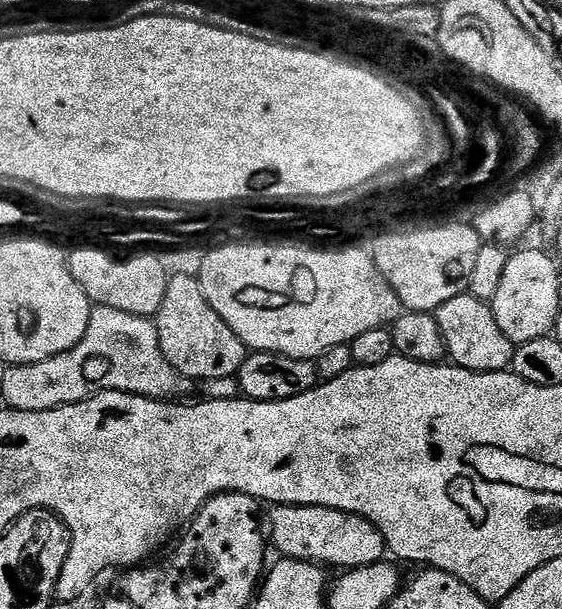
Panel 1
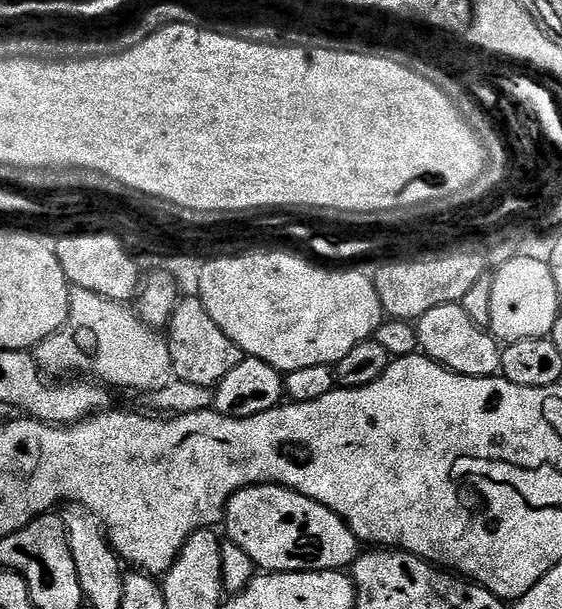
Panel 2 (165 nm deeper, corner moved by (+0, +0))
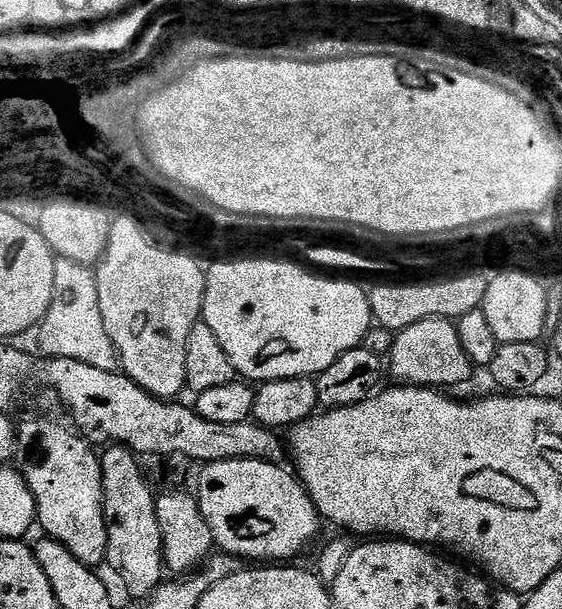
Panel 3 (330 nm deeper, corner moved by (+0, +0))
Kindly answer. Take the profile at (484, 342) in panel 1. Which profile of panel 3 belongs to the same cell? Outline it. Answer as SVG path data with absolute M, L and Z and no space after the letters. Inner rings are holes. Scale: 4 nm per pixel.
M443 318L414 322L414 326L406 326L400 332L395 333L390 353L391 360L390 376L396 379L393 381L399 382L404 386L452 390L448 388L456 388L459 384L466 383L471 378L472 372L474 373L472 360L466 354L466 350L462 350L462 338L458 338L458 330L455 323Z

